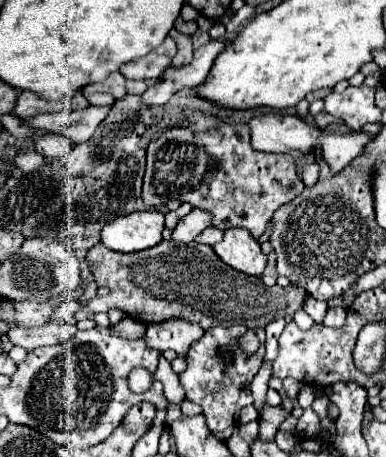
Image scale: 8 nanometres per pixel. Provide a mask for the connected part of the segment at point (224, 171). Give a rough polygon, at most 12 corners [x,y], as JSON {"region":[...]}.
{"region":[[248,125],[170,129],[142,199],[188,201],[258,239],[304,191],[290,155]]}

